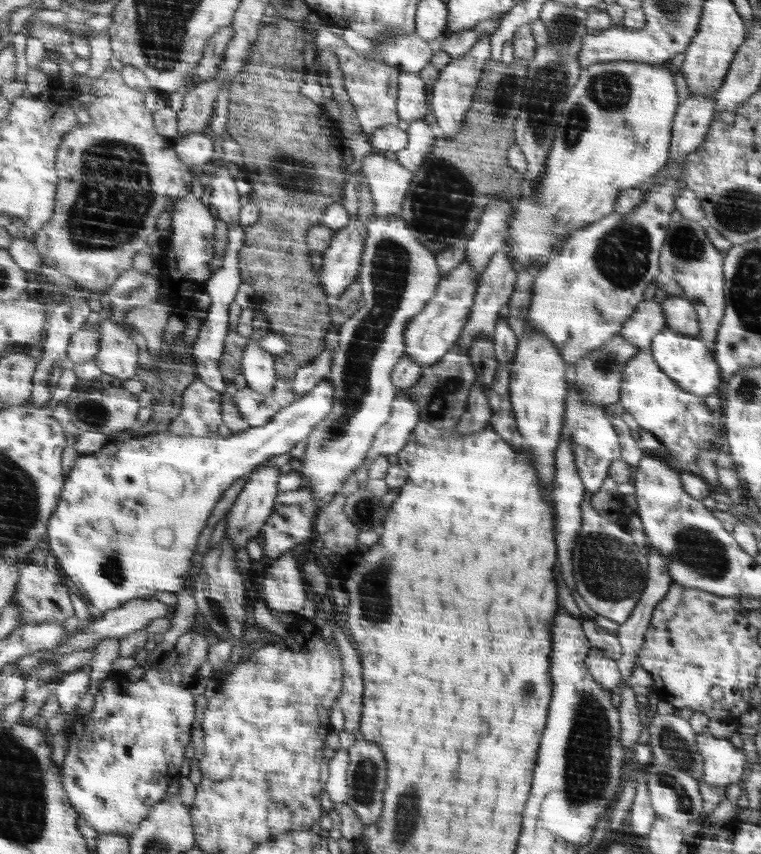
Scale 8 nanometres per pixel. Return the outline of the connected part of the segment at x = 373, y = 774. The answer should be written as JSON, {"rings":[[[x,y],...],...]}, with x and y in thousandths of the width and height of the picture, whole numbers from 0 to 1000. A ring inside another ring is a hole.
{"rings":[[[468,867],[456,876],[459,883],[459,896],[456,899],[457,927],[453,940],[465,948],[476,965],[486,966],[494,964],[502,953],[499,937],[502,927],[507,923],[507,888],[497,871],[484,867]]]}

